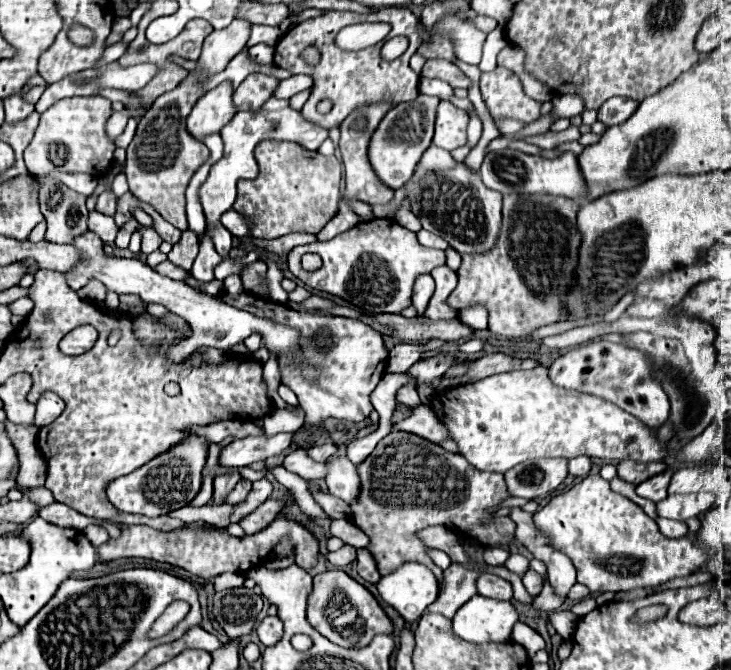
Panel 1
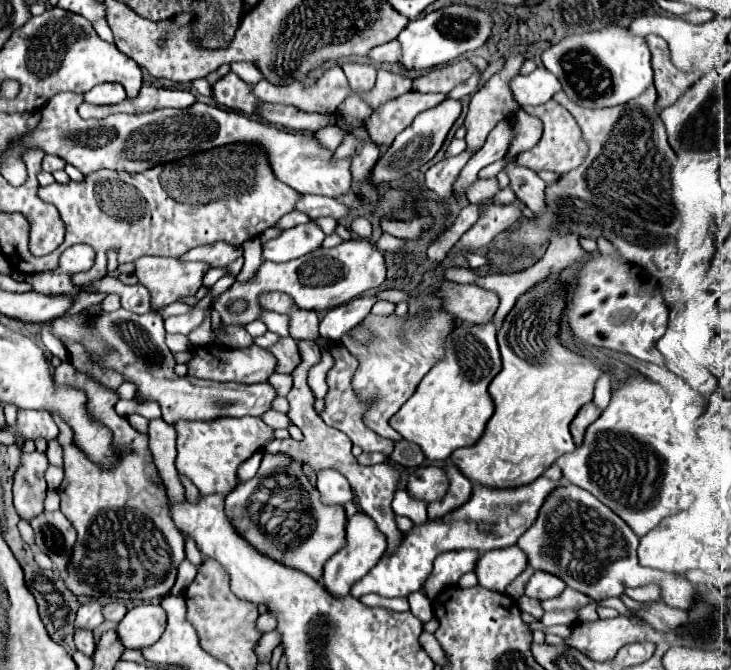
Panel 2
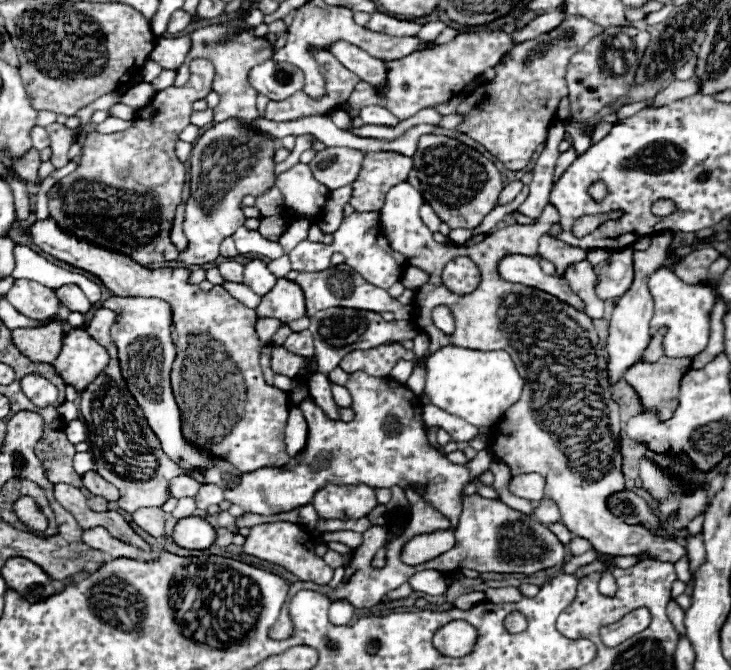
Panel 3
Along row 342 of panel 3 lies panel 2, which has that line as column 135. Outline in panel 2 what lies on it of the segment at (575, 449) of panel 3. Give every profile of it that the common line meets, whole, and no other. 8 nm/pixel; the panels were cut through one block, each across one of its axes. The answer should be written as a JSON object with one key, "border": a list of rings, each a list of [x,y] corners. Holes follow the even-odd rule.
{"border":[[[62,362],[58,368],[54,368],[54,380],[58,384],[68,384],[82,388],[88,396],[88,410],[92,416],[102,420],[108,428],[114,432],[114,442],[120,446],[130,446],[128,456],[114,468],[114,470],[100,470],[96,464],[92,464],[72,442],[72,430],[68,424],[54,416],[54,422],[60,428],[58,442],[64,448],[64,480],[58,488],[60,494],[60,510],[62,514],[70,520],[74,526],[78,538],[76,538],[76,548],[72,550],[72,560],[68,560],[68,574],[66,574],[66,584],[68,590],[72,590],[76,596],[88,596],[94,600],[154,600],[154,598],[164,598],[170,594],[174,582],[176,582],[176,570],[180,562],[184,560],[184,536],[180,536],[178,528],[168,516],[168,500],[164,498],[164,492],[160,486],[154,484],[154,478],[158,476],[158,470],[152,462],[152,454],[148,448],[148,436],[140,434],[130,426],[130,422],[122,416],[116,414],[114,404],[118,402],[118,394],[112,388],[104,388],[96,384],[90,376],[84,376],[84,372],[76,372],[70,362]]]}

